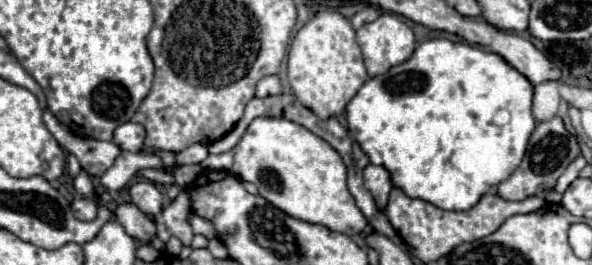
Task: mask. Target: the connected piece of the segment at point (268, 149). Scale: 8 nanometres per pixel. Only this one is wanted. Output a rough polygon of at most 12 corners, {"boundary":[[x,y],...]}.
{"boundary":[[253,119],[231,173],[287,215],[357,235],[341,155],[299,123]]}

